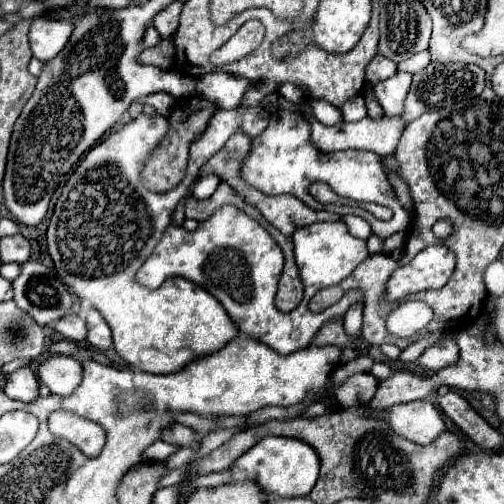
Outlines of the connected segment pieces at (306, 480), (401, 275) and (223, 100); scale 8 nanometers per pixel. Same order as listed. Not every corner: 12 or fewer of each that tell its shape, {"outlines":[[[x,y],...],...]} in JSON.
{"outlines":[[[266,436],[234,468],[264,492],[308,496],[320,460],[302,440]],[[434,244],[386,282],[386,302],[442,288],[454,252]],[[214,72],[198,78],[198,96],[238,108],[250,82]]]}

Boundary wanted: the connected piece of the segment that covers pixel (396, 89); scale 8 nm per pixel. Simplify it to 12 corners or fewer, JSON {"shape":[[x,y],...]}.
{"shape":[[396,72],[374,86],[386,116],[400,116],[412,74]]}

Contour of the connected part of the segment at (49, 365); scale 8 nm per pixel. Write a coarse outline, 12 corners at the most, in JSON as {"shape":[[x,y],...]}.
{"shape":[[52,354],[38,378],[52,394],[68,396],[82,380],[72,356]]}

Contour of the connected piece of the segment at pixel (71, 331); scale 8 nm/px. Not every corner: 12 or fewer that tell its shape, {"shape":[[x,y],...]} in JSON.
{"shape":[[74,312],[54,330],[72,342],[86,338],[86,322]]}

